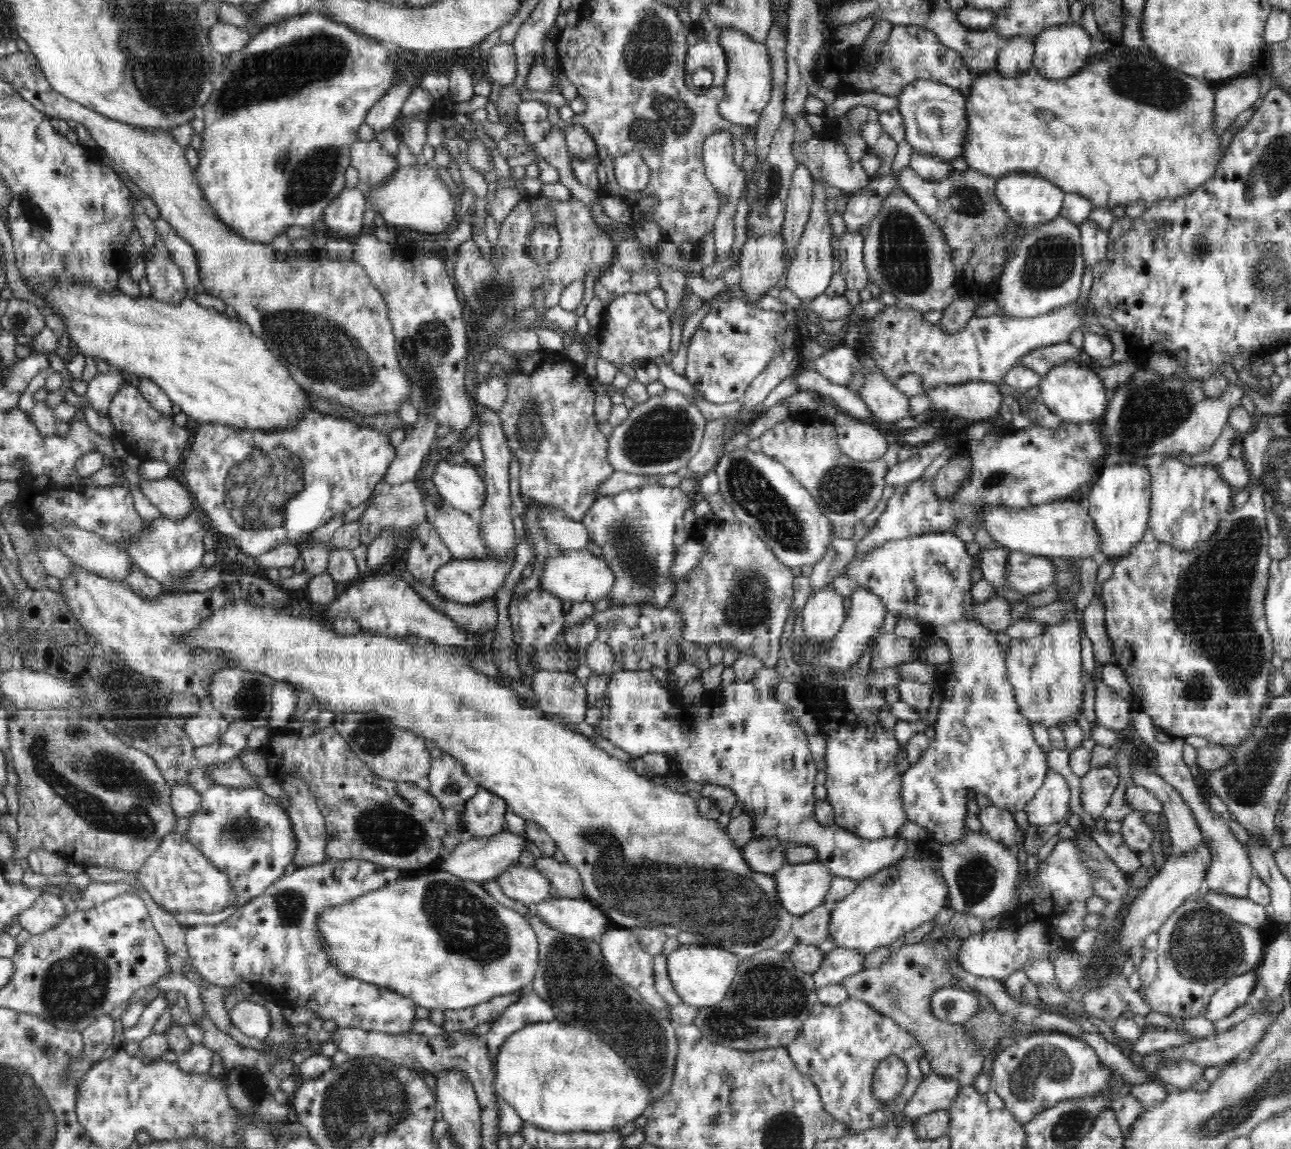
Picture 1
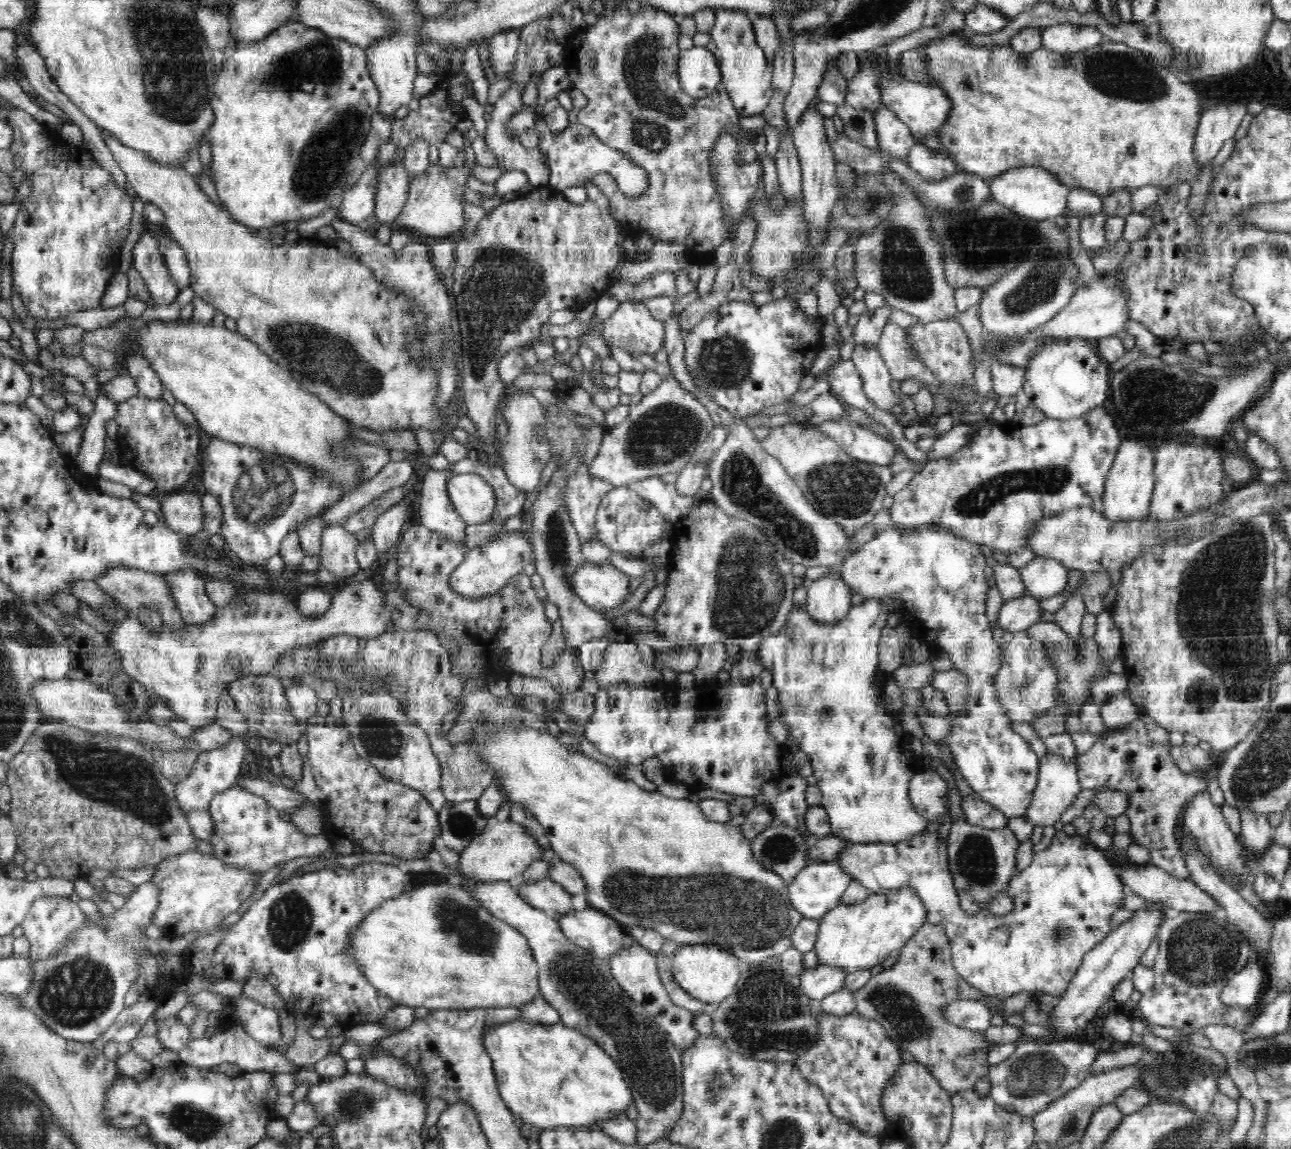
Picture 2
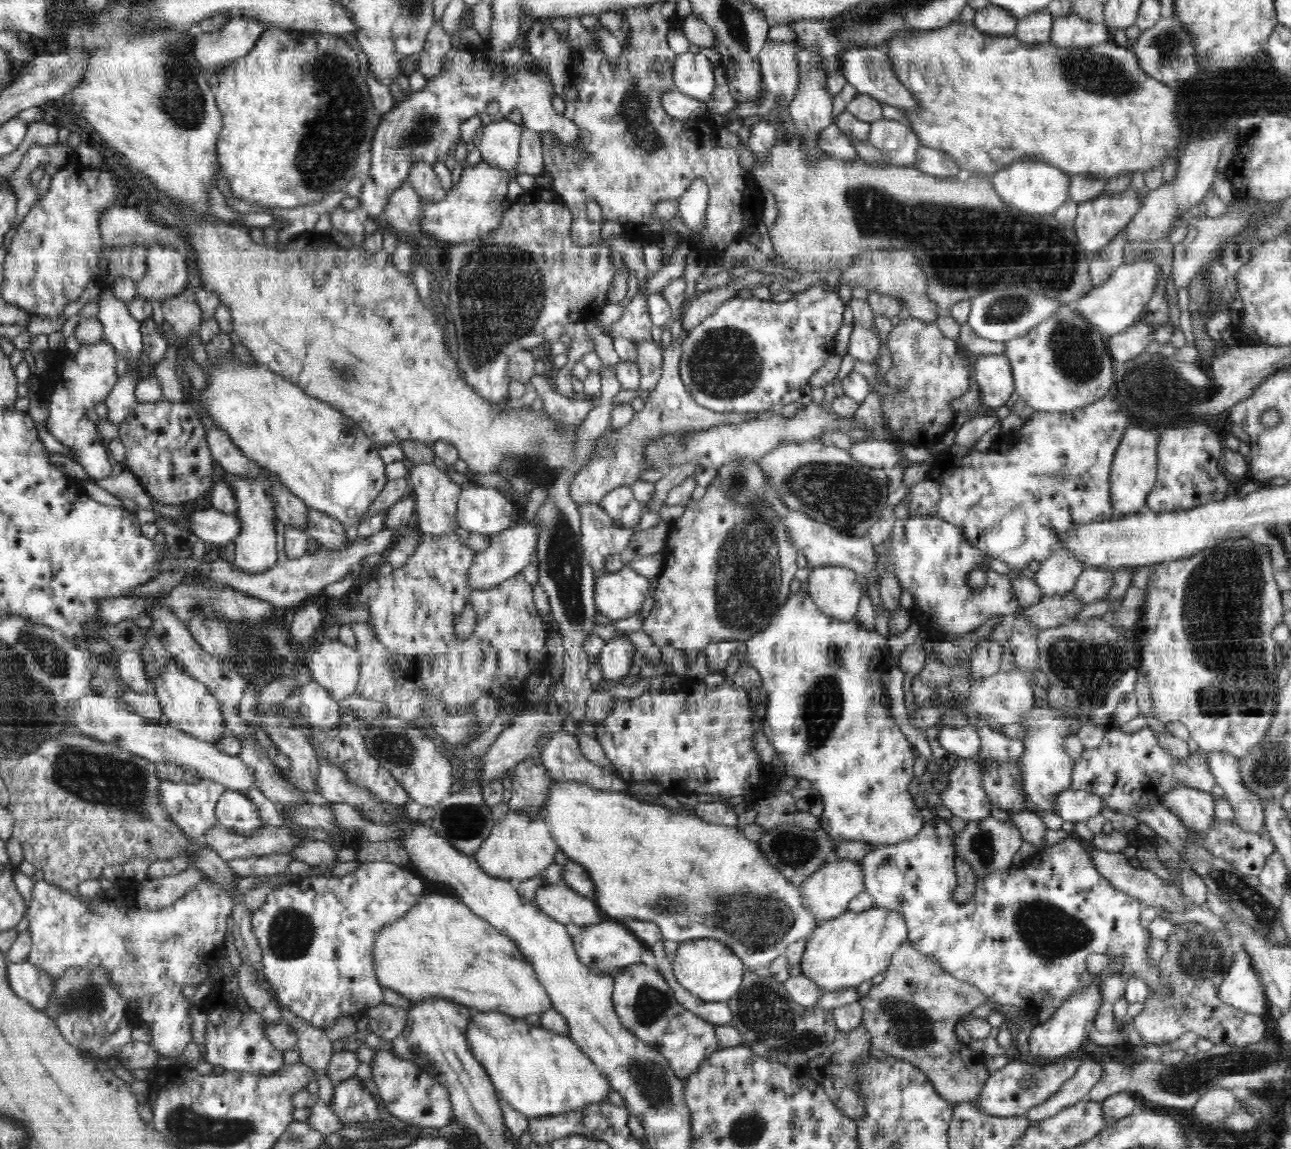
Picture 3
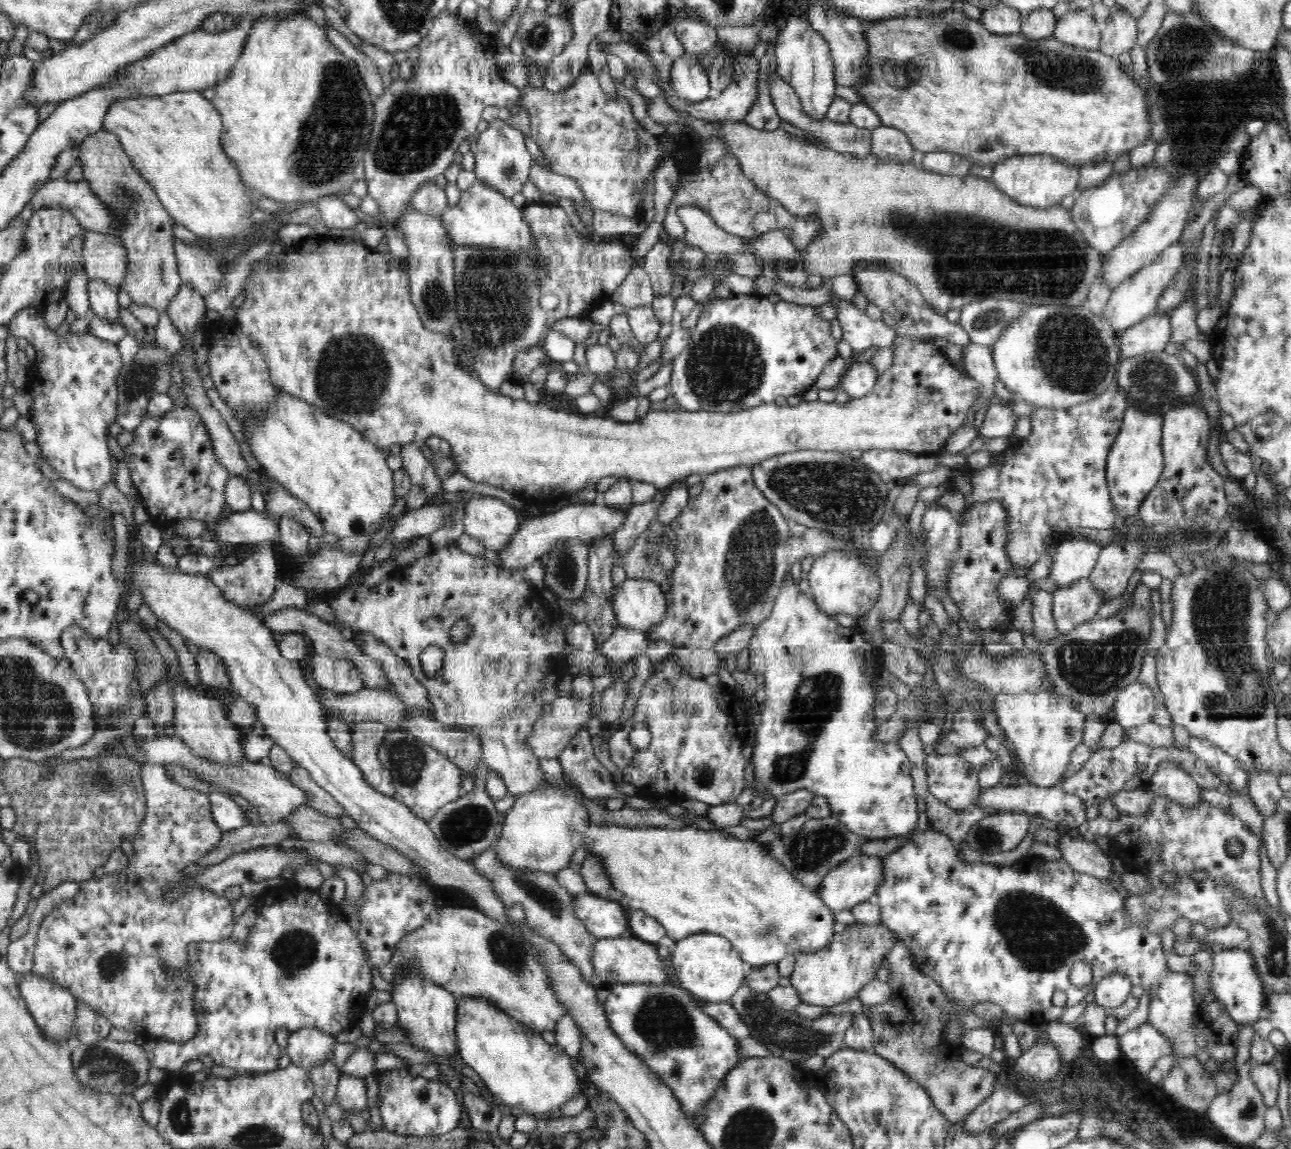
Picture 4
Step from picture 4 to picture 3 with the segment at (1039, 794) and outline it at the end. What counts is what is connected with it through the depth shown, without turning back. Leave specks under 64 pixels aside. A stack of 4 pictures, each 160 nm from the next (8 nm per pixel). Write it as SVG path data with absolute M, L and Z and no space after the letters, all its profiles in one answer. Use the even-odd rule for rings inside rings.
M1066 789L1054 798L1054 814L1064 822L1077 824L1096 816L1106 805L1096 794L1084 790Z

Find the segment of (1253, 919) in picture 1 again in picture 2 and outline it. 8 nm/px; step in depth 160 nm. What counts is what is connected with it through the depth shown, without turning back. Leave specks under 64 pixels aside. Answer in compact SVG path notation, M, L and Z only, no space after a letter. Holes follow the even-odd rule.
M1146 865L1145 867L1137 866L1135 868L1122 868L1120 870L1120 879L1122 883L1140 898L1148 900L1148 902L1157 902L1163 904L1165 908L1172 908L1178 912L1215 912L1219 910L1217 902L1203 890L1189 880L1178 879L1174 876L1168 875L1168 872L1161 870L1153 865Z

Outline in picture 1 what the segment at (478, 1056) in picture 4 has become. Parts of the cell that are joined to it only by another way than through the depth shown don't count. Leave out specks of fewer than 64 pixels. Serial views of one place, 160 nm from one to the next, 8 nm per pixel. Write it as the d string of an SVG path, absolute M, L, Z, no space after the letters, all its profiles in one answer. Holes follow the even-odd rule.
M557 1019L527 1024L508 1036L499 1046L495 1058L495 1081L499 1098L505 1100L525 1122L559 1133L570 1131L618 1131L624 1124L636 1120L652 1106L648 1087L638 1080L624 1059L611 1046L601 1041L583 1026L564 1024Z

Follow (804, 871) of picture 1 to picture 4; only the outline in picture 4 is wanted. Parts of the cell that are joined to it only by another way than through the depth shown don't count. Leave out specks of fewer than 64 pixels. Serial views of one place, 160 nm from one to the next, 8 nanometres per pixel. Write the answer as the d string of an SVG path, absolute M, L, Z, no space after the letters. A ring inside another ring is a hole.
M859 853L852 858L848 858L841 866L832 870L817 889L820 899L830 908L832 913L842 912L844 909L851 909L852 906L870 900L881 885L885 882L885 866L882 859L877 856L868 856Z

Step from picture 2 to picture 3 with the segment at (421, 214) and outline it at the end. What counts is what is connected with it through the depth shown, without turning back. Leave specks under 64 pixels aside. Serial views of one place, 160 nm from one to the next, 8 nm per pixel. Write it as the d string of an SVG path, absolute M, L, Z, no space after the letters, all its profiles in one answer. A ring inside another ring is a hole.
M483 159L477 165L467 165L462 170L459 183L446 192L440 202L421 202L422 230L436 239L462 244L476 238L493 237L496 228L502 223L506 209L500 205L506 196L507 184L516 178L517 170L500 170L486 164Z

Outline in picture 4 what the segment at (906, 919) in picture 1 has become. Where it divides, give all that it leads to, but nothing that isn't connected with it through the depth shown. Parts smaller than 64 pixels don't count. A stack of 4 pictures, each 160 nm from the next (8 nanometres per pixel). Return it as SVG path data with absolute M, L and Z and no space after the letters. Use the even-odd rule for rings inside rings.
M856 921L854 926L837 927L827 947L795 958L795 967L789 976L790 984L804 1004L836 1006L857 996L868 982L875 979L882 957L888 955L896 942L898 936L882 922L864 926Z

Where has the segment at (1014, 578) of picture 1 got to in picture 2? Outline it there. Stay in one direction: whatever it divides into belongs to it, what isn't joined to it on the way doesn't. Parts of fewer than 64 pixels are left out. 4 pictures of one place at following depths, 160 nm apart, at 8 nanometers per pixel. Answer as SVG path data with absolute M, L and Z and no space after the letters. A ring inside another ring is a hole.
M1036 556L1019 571L1026 594L1039 600L1061 595L1068 586L1069 569L1052 557Z

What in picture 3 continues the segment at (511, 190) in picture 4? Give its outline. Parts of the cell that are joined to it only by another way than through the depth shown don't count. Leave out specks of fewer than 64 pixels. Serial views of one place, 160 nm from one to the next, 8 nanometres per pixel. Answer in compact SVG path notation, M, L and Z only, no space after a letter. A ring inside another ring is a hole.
M508 119L485 125L482 137L476 139L483 161L500 170L517 170L524 130Z

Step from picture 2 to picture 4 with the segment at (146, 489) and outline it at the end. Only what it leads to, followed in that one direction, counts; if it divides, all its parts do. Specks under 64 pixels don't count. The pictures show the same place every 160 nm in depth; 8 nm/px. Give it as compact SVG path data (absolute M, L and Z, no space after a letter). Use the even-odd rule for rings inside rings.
M36 307L21 308L7 325L9 335L25 338L40 356L36 362L38 384L42 390L27 386L32 395L30 419L36 427L36 444L44 466L50 464L58 478L68 480L80 490L101 493L112 480L112 458L108 448L108 428L116 421L118 407L117 376L122 362L117 343L102 340L86 332L58 336L50 330Z

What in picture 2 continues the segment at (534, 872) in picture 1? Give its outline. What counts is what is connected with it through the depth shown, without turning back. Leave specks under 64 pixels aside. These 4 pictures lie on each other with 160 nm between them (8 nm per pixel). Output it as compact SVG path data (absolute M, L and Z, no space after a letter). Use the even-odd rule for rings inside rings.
M516 879L513 881L513 885L526 903L549 915L568 914L574 910L572 907L573 894L551 879L532 883L524 883Z

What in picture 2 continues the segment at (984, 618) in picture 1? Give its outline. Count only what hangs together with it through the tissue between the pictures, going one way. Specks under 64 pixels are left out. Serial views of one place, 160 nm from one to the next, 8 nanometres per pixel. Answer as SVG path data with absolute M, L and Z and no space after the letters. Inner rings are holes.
M1024 594L1020 598L1004 601L999 612L997 624L1000 628L1012 633L1026 631L1042 616L1040 600Z

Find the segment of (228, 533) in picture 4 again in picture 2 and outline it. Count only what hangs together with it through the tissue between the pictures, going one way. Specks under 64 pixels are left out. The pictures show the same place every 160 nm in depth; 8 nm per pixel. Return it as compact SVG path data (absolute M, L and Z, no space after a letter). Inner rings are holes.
M179 490L161 496L164 521L181 536L198 535L204 528L201 497Z

